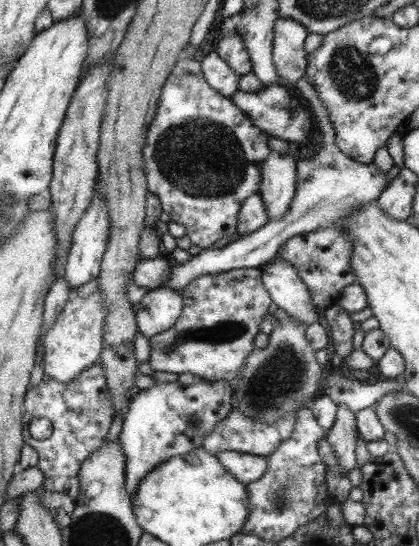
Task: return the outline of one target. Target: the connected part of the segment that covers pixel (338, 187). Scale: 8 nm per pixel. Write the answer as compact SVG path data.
M301 76L294 84L300 96L304 98L304 105L312 115L317 133L321 139L321 149L311 159L298 157L295 162L296 186L292 202L284 216L268 220L264 226L251 232L248 236L240 236L235 241L228 242L221 248L208 247L202 249L195 256L192 255L186 262L169 263L169 279L159 287L168 287L180 292L190 280L202 275L215 275L234 269L257 268L259 269L274 255L278 254L282 243L290 237L311 233L318 229L322 223L332 224L346 218L359 206L374 202L380 193L387 187L386 173L379 171L372 163L360 164L344 156L335 143L332 123L326 113L312 85L305 76Z

